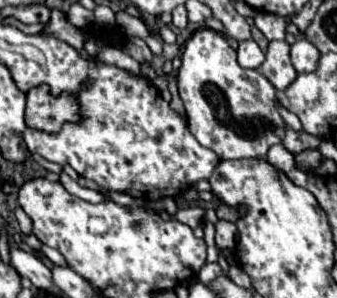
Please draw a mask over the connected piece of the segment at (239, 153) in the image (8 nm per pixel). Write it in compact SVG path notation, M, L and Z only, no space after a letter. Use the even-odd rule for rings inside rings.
M210 28L194 32L184 46L178 94L188 116L190 132L222 160L264 158L270 146L284 140L288 126L276 110L276 88L258 70L240 68L234 48L230 48L222 34Z

